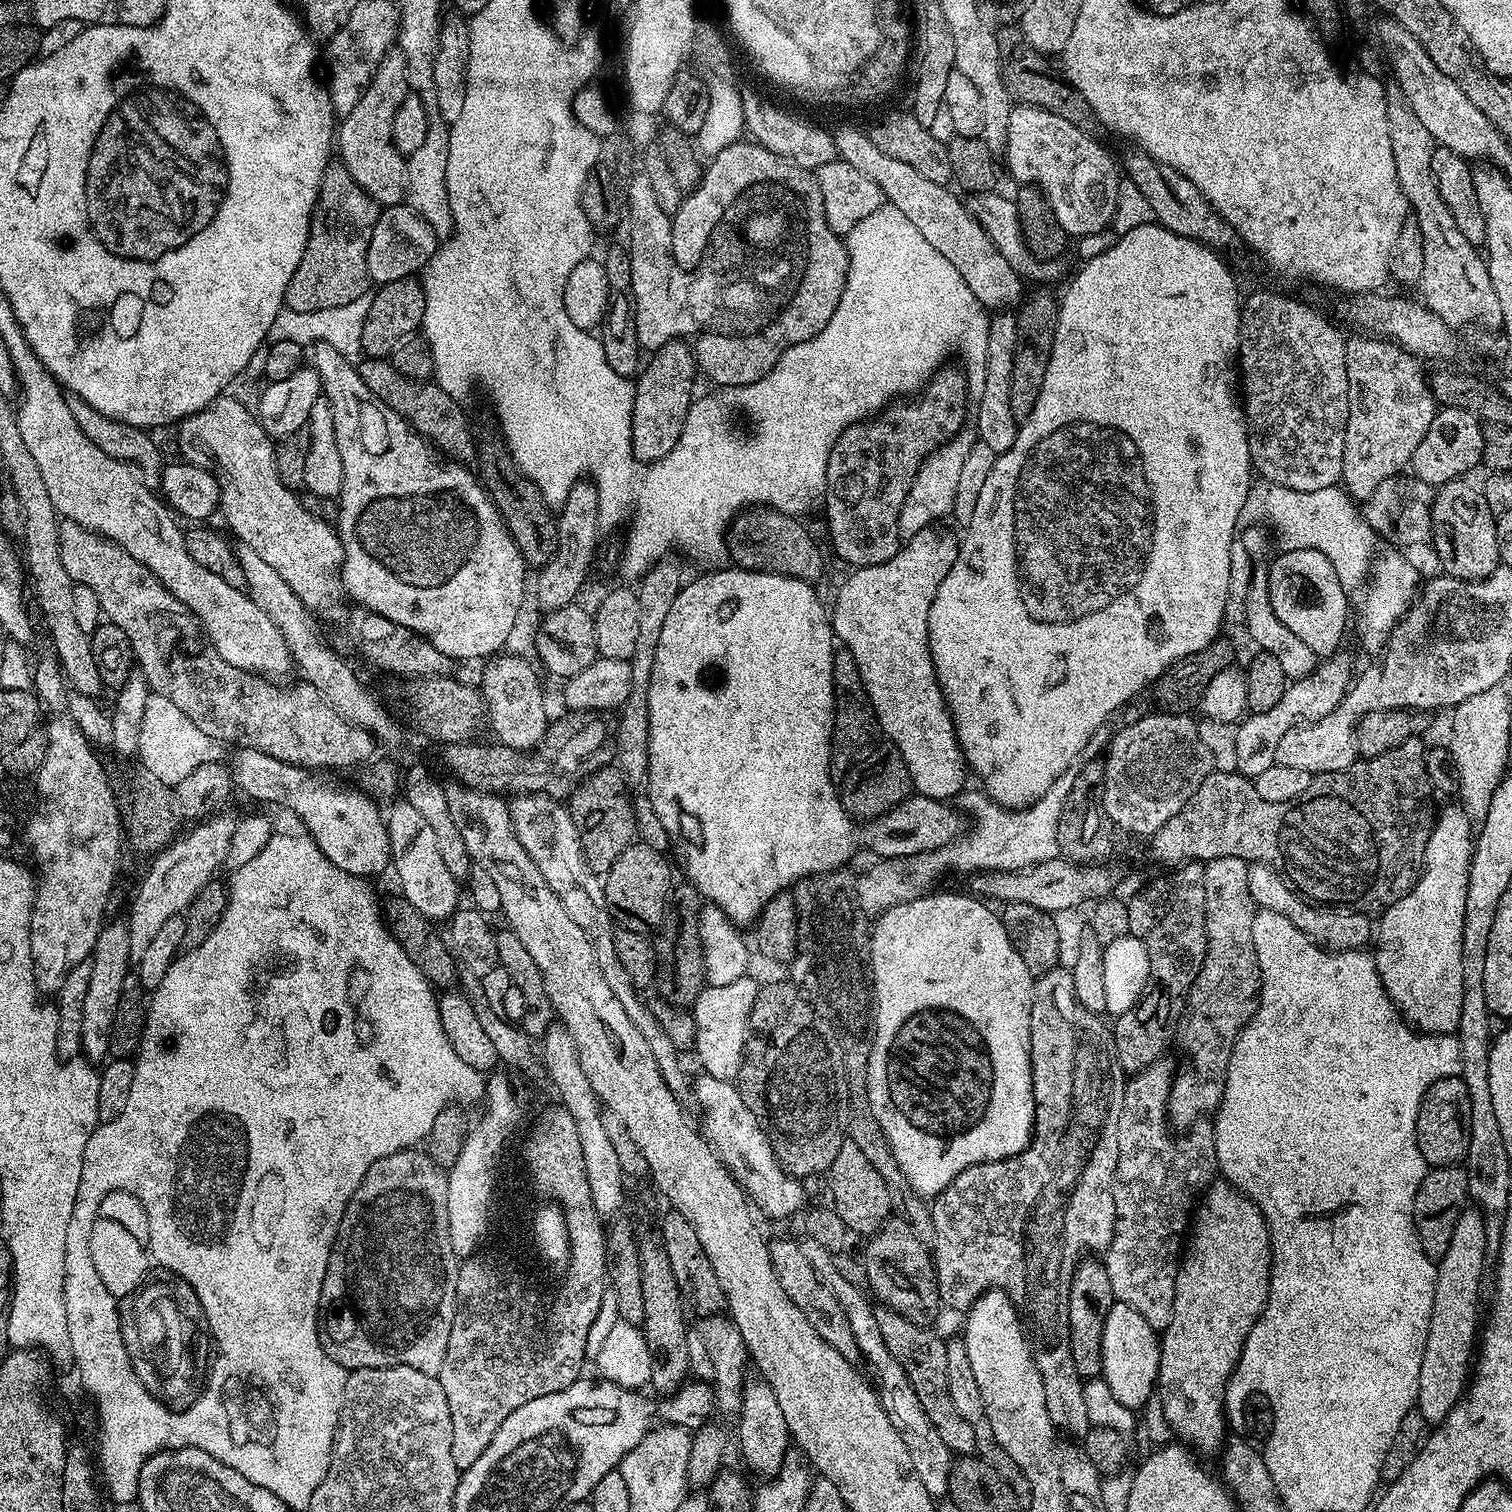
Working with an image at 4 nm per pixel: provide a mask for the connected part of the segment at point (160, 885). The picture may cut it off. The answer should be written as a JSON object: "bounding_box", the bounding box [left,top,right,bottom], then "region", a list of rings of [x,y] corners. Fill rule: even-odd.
{"bounding_box":[126,814,238,962],"region":[[[216,814],[197,823],[193,832],[181,835],[172,841],[163,852],[151,861],[148,873],[132,900],[132,913],[126,917],[130,934],[130,954],[132,960],[139,962],[142,954],[150,947],[150,941],[161,932],[162,926],[172,916],[179,916],[190,906],[190,902],[217,875],[216,871],[225,867],[230,838],[238,823],[237,817]]]}

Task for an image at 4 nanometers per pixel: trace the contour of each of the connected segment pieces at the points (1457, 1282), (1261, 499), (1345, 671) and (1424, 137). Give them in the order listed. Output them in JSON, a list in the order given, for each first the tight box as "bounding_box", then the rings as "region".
[{"bounding_box":[1415,1210,1490,1425],"region":[[[1466,1210],[1454,1226],[1450,1247],[1436,1264],[1434,1310],[1430,1310],[1430,1330],[1426,1334],[1426,1350],[1422,1354],[1415,1403],[1425,1425],[1441,1424],[1453,1406],[1461,1400],[1470,1383],[1470,1369],[1478,1348],[1476,1326],[1482,1320],[1480,1286],[1484,1282],[1484,1263],[1488,1259],[1490,1253],[1484,1217],[1479,1211]]]},{"bounding_box":[1240,478,1420,650],"region":[[[1260,478],[1248,491],[1246,506],[1242,506],[1240,518],[1245,525],[1267,526],[1273,533],[1276,531],[1277,536],[1274,536],[1274,540],[1275,543],[1276,540],[1280,543],[1278,546],[1280,552],[1318,550],[1318,554],[1326,554],[1326,558],[1330,558],[1334,566],[1334,574],[1338,574],[1338,582],[1342,582],[1345,592],[1349,597],[1354,598],[1354,626],[1360,630],[1361,642],[1366,647],[1377,648],[1377,650],[1385,647],[1392,628],[1408,613],[1408,609],[1412,607],[1412,602],[1418,595],[1420,576],[1416,573],[1415,566],[1403,556],[1405,553],[1400,550],[1388,550],[1392,552],[1382,553],[1372,564],[1372,555],[1375,554],[1376,543],[1378,543],[1376,531],[1365,522],[1361,509],[1343,487],[1307,492],[1290,490],[1286,486],[1278,486],[1274,482]]]},{"bounding_box":[1236,654,1353,778],"region":[[[1343,654],[1321,659],[1309,676],[1289,683],[1281,700],[1271,710],[1253,712],[1247,718],[1241,719],[1236,730],[1238,734],[1236,771],[1241,776],[1254,778],[1258,774],[1263,774],[1265,770],[1270,770],[1270,766],[1276,763],[1276,751],[1278,742],[1282,742],[1282,734],[1300,724],[1309,724],[1316,722],[1318,718],[1326,718],[1330,710],[1334,710],[1344,701],[1344,695],[1347,694],[1353,680],[1352,664]]]},{"bounding_box":[1386,83,1502,330],"region":[[[1396,83],[1387,85],[1386,95],[1390,150],[1394,150],[1398,182],[1422,234],[1422,278],[1418,288],[1424,291],[1423,303],[1453,330],[1476,325],[1500,326],[1502,306],[1498,306],[1498,294],[1494,294],[1494,282],[1490,282],[1485,257],[1481,253],[1479,256],[1477,245],[1466,242],[1462,230],[1454,226],[1454,218],[1446,202],[1442,202],[1442,194],[1438,194],[1438,182],[1434,182],[1434,170],[1430,166],[1430,158],[1434,158],[1438,145],[1430,138],[1430,130],[1422,126],[1418,114],[1410,110]]]}]

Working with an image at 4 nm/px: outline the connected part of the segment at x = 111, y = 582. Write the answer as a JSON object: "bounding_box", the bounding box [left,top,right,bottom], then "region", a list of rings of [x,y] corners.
{"bounding_box":[60,522,374,770],"region":[[[64,522],[60,527],[60,553],[62,554],[62,566],[66,566],[66,574],[70,574],[72,583],[75,585],[90,586],[90,590],[94,590],[94,594],[98,594],[98,602],[100,603],[100,611],[111,623],[118,625],[122,630],[126,630],[126,634],[132,640],[132,653],[135,663],[138,665],[139,673],[153,693],[170,698],[170,702],[174,702],[174,706],[178,706],[178,710],[182,710],[182,714],[186,714],[186,718],[190,718],[190,722],[194,722],[194,726],[198,726],[198,730],[202,730],[202,734],[206,734],[214,741],[223,742],[225,745],[236,744],[235,746],[243,746],[261,751],[262,754],[268,754],[273,758],[281,759],[282,762],[293,764],[296,767],[309,770],[320,770],[316,768],[348,768],[351,764],[356,764],[359,760],[371,761],[372,744],[374,745],[374,737],[372,733],[366,729],[362,729],[354,724],[349,724],[331,706],[320,696],[318,690],[314,686],[297,682],[293,688],[280,688],[279,683],[266,680],[263,676],[257,676],[251,672],[243,672],[238,666],[230,666],[230,662],[226,662],[226,658],[222,658],[218,654],[218,650],[214,650],[214,646],[208,640],[208,637],[201,631],[199,620],[188,611],[186,606],[182,606],[182,602],[178,602],[178,598],[174,598],[174,594],[170,594],[170,590],[166,590],[166,586],[162,586],[162,582],[150,570],[146,570],[146,566],[142,562],[138,562],[138,558],[130,558],[130,554],[126,554],[126,550],[122,550],[122,546],[118,546],[112,540],[107,540],[105,536],[99,536],[97,532],[86,530],[82,526],[71,522]]]}

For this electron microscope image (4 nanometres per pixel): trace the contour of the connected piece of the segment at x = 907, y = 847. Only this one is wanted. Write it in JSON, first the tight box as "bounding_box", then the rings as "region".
{"bounding_box":[864,794,961,858],"region":[[[913,794],[905,798],[904,803],[892,808],[884,816],[878,816],[867,825],[868,833],[864,840],[880,858],[894,856],[913,856],[919,852],[933,852],[946,846],[961,835],[961,813],[951,803],[934,798]]]}

